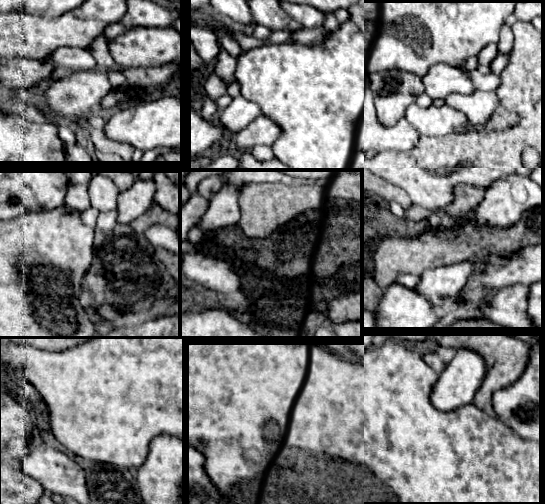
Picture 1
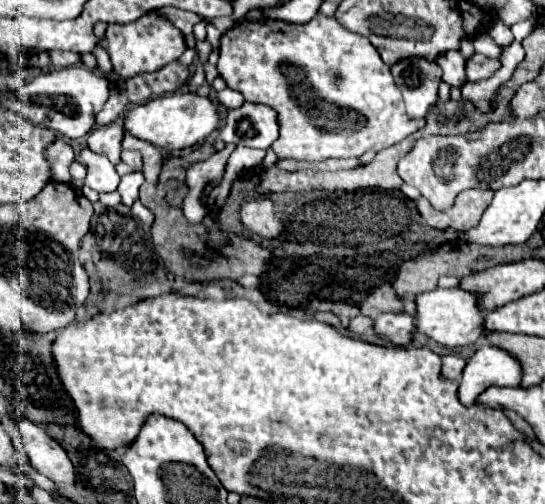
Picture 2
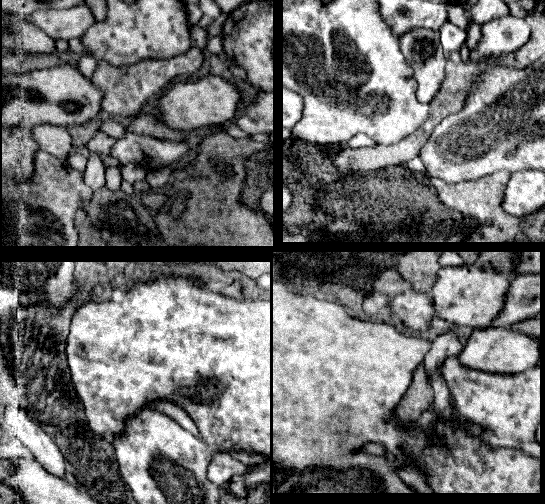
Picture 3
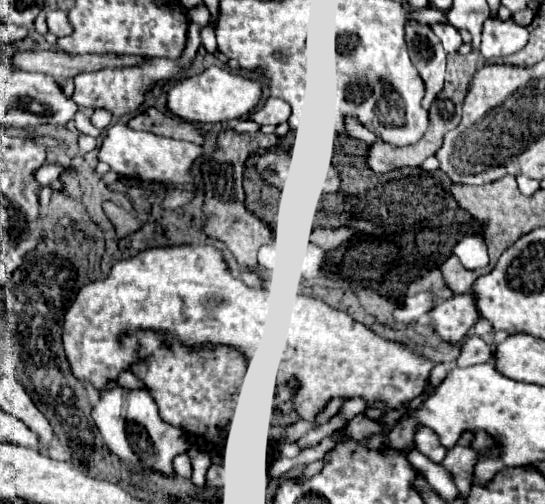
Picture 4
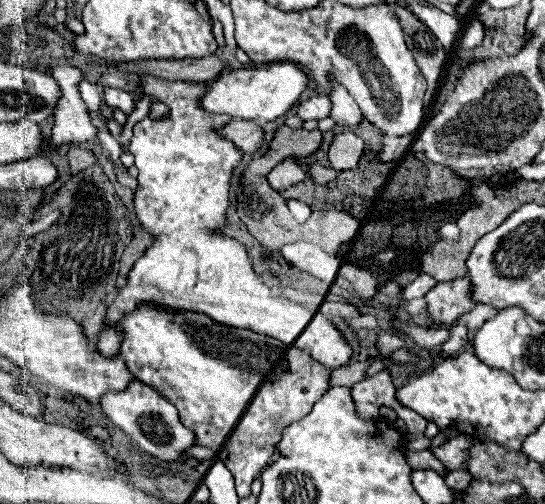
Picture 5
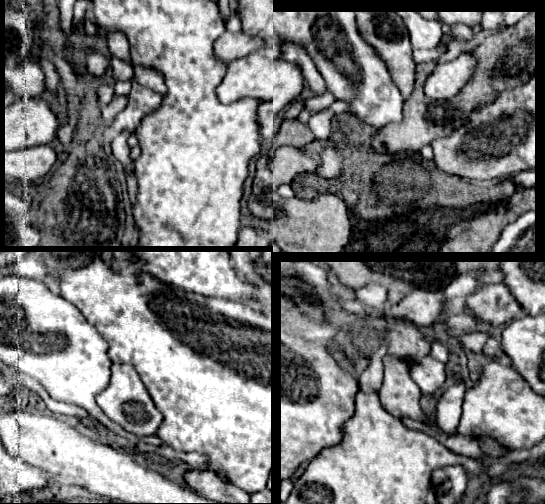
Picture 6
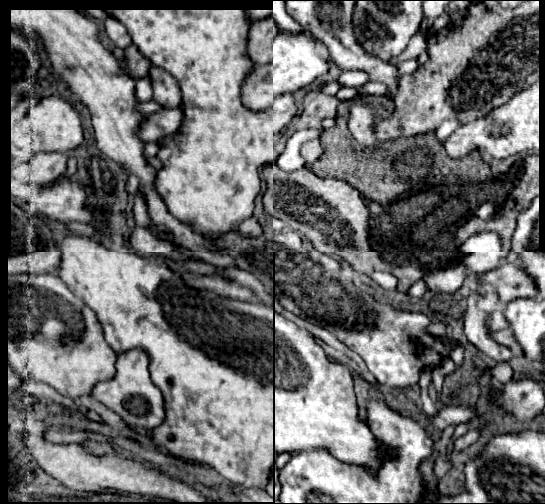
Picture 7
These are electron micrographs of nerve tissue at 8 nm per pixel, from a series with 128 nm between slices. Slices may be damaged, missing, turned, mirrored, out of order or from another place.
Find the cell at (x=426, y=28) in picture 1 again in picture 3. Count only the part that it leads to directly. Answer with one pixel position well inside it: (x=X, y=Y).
(x=400, y=6)

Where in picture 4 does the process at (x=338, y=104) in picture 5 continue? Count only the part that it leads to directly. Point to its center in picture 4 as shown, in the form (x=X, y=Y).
(x=355, y=129)

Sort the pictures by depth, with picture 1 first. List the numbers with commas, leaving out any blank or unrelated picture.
1, 2, 3, 4, 5, 6, 7

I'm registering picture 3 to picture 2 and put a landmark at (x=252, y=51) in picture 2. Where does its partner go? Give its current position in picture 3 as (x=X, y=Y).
(x=253, y=45)

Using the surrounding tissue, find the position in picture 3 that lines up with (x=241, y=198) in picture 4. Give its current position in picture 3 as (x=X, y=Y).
(x=254, y=193)

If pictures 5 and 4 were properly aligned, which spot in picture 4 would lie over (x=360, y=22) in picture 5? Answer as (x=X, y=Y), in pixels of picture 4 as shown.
(x=360, y=15)

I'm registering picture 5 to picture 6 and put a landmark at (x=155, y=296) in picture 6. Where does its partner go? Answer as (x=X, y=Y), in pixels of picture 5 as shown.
(x=164, y=302)

